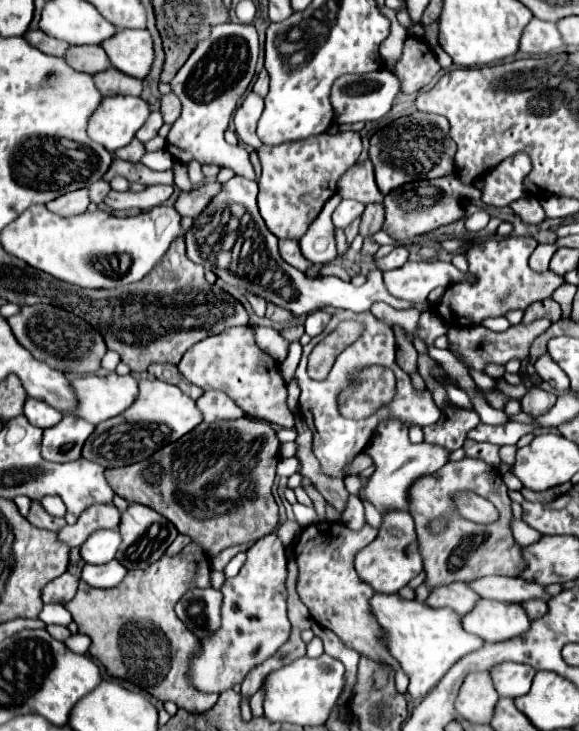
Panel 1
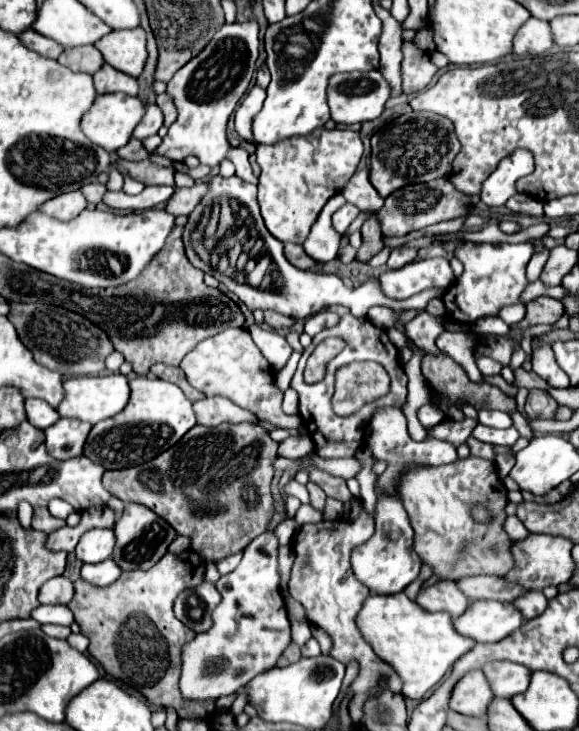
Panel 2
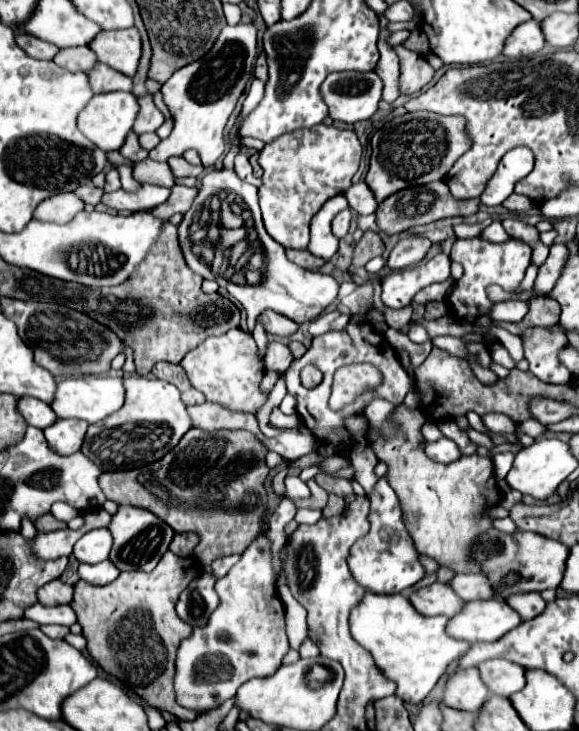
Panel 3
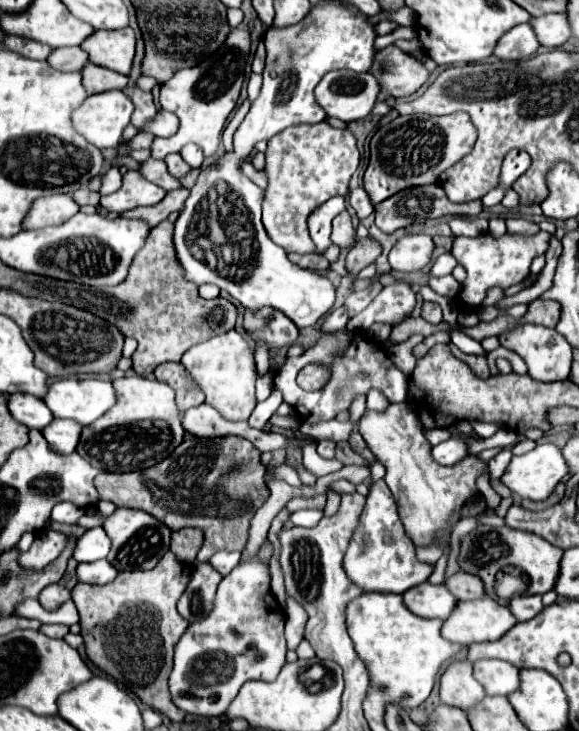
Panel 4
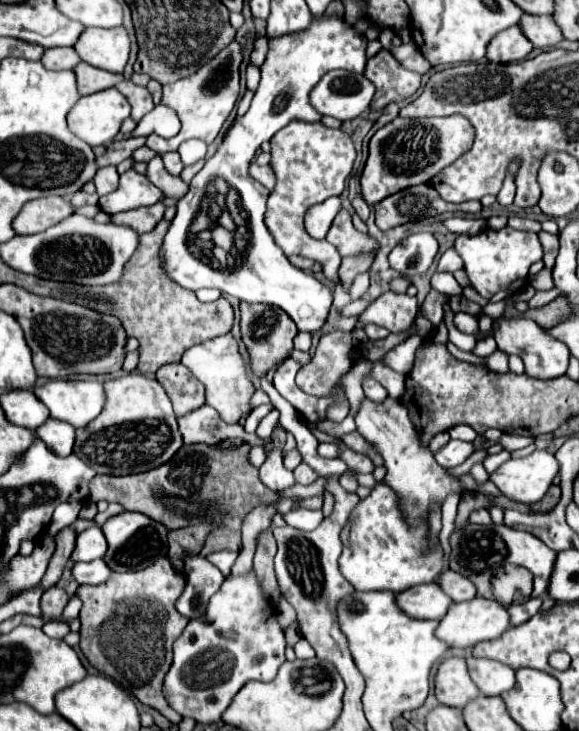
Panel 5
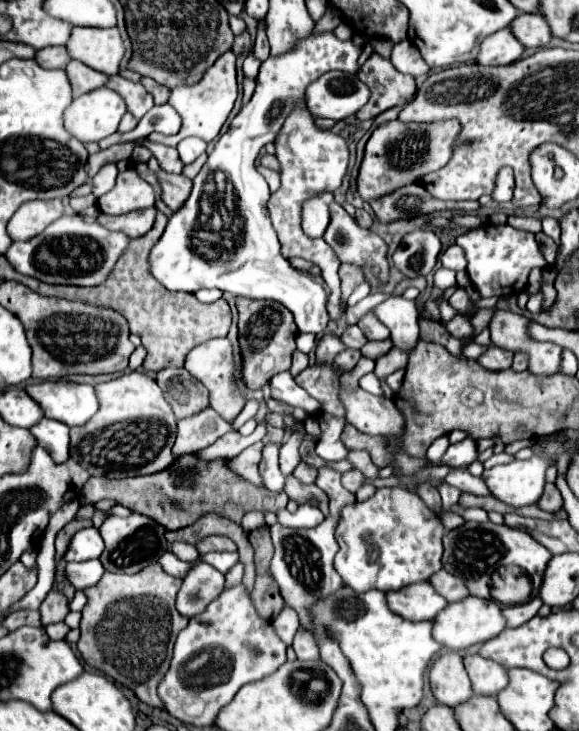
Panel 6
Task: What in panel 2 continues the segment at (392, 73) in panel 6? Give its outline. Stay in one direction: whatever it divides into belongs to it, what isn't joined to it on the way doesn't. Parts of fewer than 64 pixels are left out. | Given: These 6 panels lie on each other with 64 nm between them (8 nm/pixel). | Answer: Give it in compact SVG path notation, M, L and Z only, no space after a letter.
M412 42L402 44L402 90L404 94L414 94L424 90L432 76L438 72L438 68L430 62L428 54L422 52L418 46Z

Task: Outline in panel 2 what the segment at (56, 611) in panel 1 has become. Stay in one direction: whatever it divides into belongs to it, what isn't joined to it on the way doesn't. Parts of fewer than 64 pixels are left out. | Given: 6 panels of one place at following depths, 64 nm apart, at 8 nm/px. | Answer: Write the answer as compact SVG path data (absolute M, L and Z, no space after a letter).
M38 606L30 612L30 618L36 618L40 624L60 624L60 626L72 626L74 616L68 606Z

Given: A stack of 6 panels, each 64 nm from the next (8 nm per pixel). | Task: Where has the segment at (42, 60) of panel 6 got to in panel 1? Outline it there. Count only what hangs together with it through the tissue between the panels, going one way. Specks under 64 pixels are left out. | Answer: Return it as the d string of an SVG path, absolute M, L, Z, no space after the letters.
M70 46L64 54L64 60L78 72L96 74L110 66L110 60L102 46Z

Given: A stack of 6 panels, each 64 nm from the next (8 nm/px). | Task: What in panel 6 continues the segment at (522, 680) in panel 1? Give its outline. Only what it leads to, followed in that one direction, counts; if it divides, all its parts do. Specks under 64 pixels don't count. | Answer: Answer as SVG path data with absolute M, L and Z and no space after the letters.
M466 654L464 656L464 668L470 676L474 694L496 696L508 682L508 678L506 678L508 670L502 668L494 660L482 658L480 654Z

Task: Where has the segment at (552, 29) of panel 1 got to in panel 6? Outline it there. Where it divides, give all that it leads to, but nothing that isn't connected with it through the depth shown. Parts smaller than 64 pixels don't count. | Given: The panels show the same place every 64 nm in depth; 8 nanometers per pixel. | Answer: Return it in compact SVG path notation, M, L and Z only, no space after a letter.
M508 28L498 30L490 36L486 36L480 42L480 52L476 56L476 64L482 66L506 66L516 62L522 56L524 48L520 42L510 34Z

